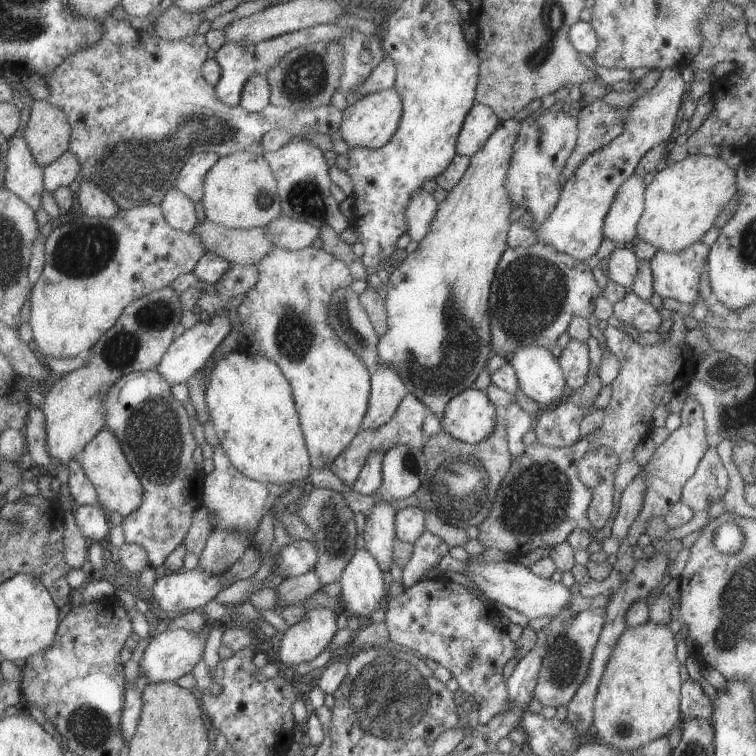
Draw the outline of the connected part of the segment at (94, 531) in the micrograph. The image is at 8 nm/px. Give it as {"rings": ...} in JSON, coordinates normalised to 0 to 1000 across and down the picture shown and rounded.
{"rings":[[[132,667],[102,669],[97,681],[106,704],[116,714],[122,718],[140,717],[148,694],[140,688],[140,677]]]}

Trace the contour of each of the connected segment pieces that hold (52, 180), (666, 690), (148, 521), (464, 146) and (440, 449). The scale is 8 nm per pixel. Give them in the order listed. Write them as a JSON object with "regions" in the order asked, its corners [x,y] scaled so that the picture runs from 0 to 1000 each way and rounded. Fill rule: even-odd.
{"regions":[[[[93,198],[87,200],[70,216],[57,221],[57,245],[67,255],[74,250],[91,246],[106,233],[107,217],[102,206]]],[[[854,821],[837,829],[828,829],[810,856],[796,897],[794,898],[786,930],[784,959],[790,966],[788,979],[815,988],[820,993],[839,993],[853,984],[885,972],[889,963],[899,960],[901,944],[899,877],[894,869],[893,839],[885,825]]],[[[208,491],[176,492],[157,500],[140,519],[136,533],[139,534],[139,566],[148,570],[161,589],[164,601],[185,634],[189,643],[189,660],[179,676],[163,685],[165,717],[184,720],[194,734],[198,746],[205,751],[217,746],[217,742],[231,725],[243,717],[254,683],[269,669],[269,640],[272,623],[259,618],[254,599],[259,593],[259,582],[254,575],[249,546],[242,532],[230,526],[225,517],[224,505]]],[[[628,136],[616,152],[604,185],[604,202],[623,209],[640,196],[647,180],[656,172],[661,159],[656,149],[638,136]]],[[[661,540],[661,544],[656,570],[630,589],[619,589],[587,570],[562,585],[558,597],[563,604],[565,623],[557,644],[549,651],[560,667],[561,677],[573,677],[589,692],[612,700],[632,697],[643,688],[679,607],[672,590],[671,558],[665,541]]]]}

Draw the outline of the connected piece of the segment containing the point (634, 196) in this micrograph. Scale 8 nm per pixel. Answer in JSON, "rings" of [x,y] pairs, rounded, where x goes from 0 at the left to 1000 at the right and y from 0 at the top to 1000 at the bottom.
{"rings":[[[833,231],[821,245],[798,294],[798,311],[816,328],[825,327],[843,312],[843,296],[853,276],[857,237]]]}

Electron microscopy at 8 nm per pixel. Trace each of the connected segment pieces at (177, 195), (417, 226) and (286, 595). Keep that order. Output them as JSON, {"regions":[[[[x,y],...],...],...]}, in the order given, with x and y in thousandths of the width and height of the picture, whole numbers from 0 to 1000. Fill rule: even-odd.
{"regions":[[[[228,247],[213,266],[216,284],[228,302],[241,307],[254,307],[261,295],[258,267],[251,265],[239,251]]],[[[560,247],[546,254],[536,280],[538,308],[544,312],[544,317],[554,321],[563,312],[579,271],[574,258]]],[[[414,753],[405,759],[376,766],[365,778],[366,802],[376,804],[384,800],[396,800],[401,794],[409,792],[421,779],[425,770]]]]}

